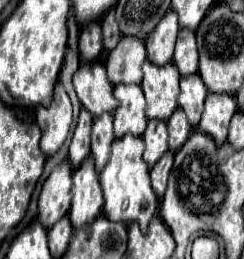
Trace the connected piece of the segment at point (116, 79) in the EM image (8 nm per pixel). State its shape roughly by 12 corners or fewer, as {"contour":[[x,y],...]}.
{"contour":[[121,38],[107,56],[111,84],[139,84],[145,42]]}

